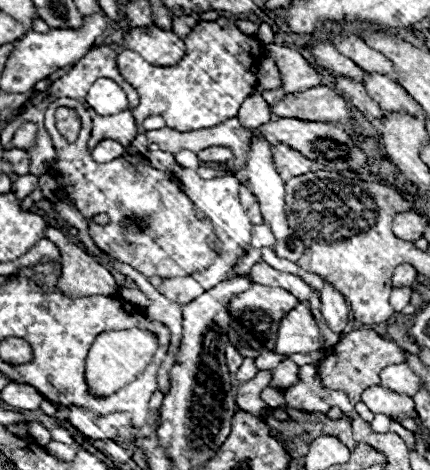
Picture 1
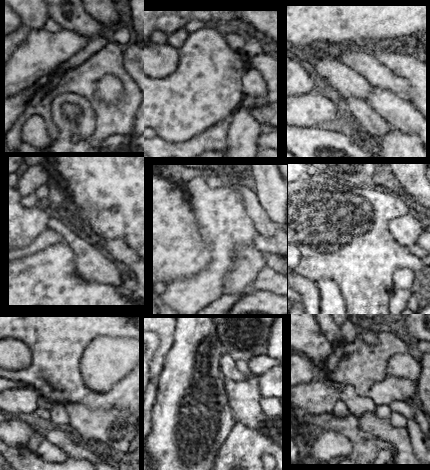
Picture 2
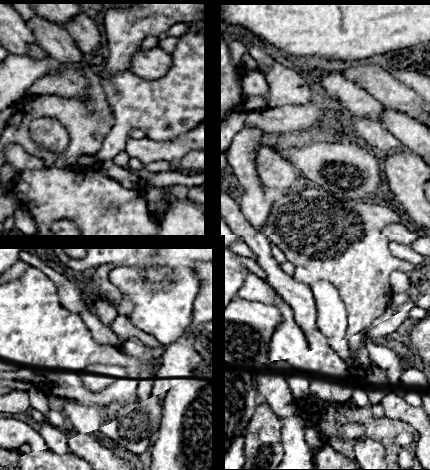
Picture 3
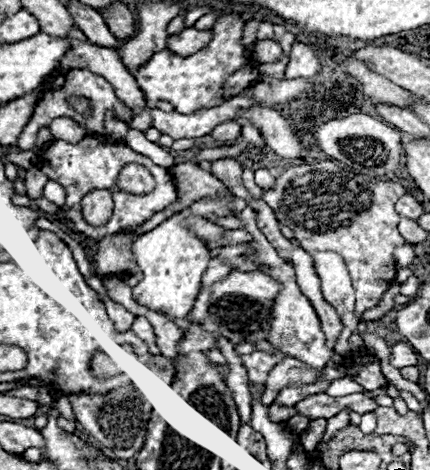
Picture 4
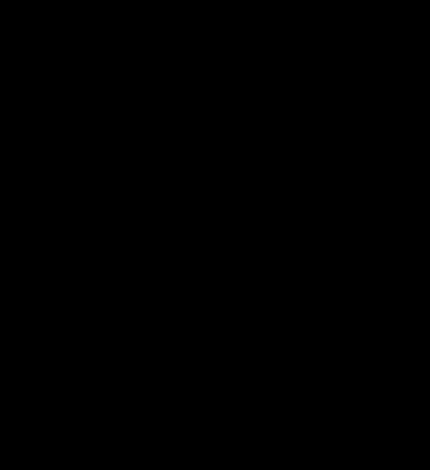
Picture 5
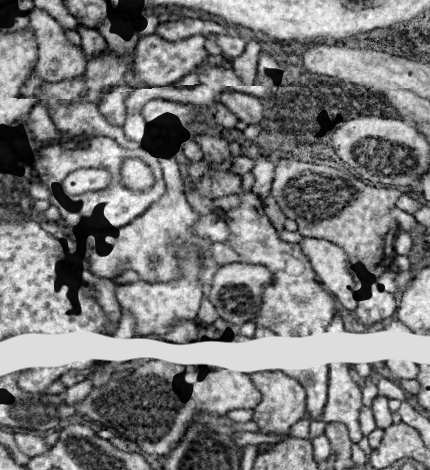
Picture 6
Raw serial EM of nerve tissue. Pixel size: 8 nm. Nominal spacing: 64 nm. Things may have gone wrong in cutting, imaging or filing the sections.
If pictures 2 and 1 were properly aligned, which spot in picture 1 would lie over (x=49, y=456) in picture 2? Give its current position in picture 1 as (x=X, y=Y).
(x=53, y=453)

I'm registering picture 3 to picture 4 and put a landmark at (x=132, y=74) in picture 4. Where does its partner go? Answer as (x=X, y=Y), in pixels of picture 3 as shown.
(x=103, y=96)

